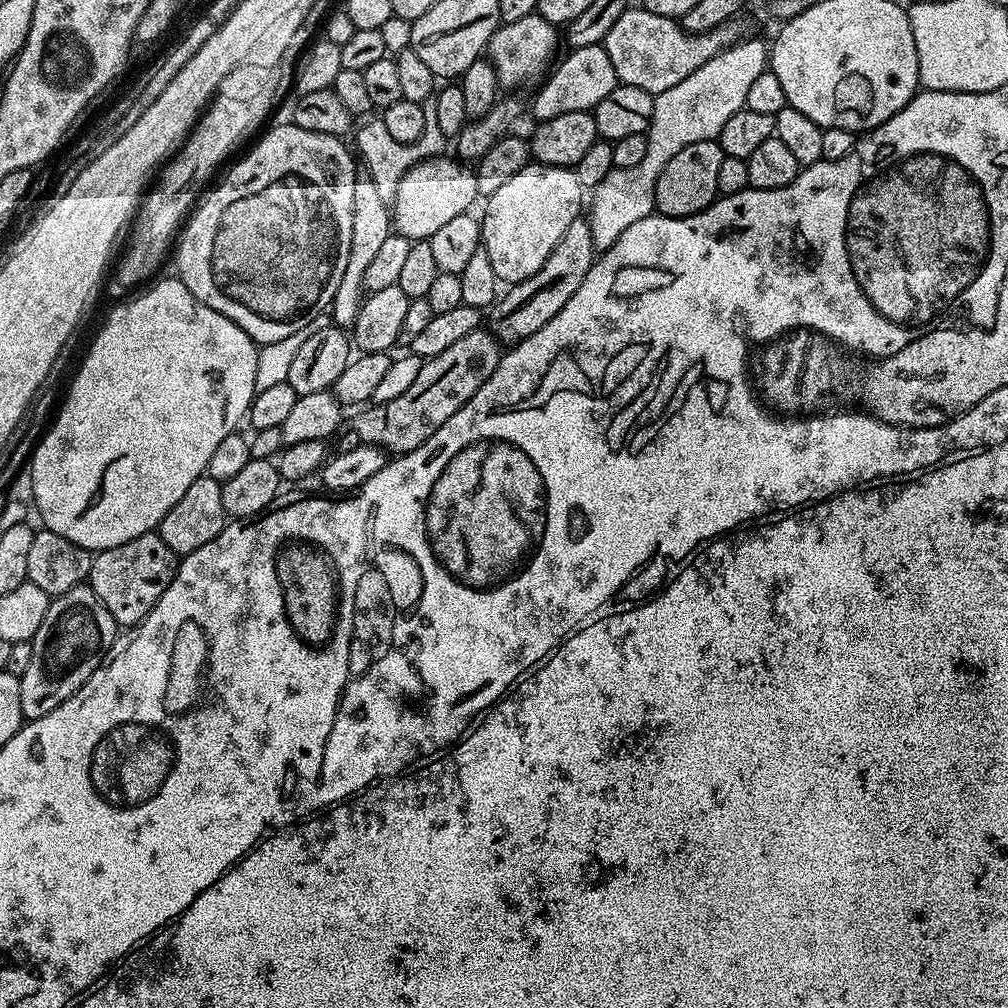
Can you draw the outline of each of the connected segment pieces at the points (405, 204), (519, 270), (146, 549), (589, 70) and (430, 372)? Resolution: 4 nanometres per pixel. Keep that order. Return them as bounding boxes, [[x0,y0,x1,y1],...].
[[390,154,480,242],[480,162,586,286],[86,532,177,626],[530,44,618,122],[354,330,502,454]]

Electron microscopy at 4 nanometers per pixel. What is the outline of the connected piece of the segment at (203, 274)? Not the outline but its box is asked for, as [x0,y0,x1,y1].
[174,122,358,346]

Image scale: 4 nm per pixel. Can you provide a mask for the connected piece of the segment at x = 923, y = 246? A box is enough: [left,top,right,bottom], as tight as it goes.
[844,148,1000,340]

